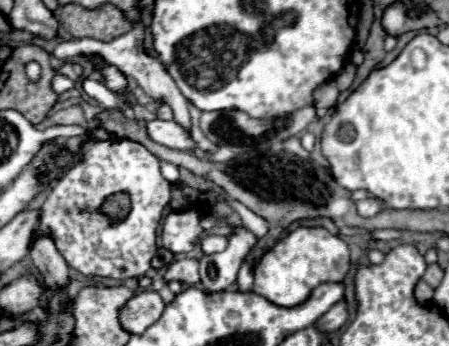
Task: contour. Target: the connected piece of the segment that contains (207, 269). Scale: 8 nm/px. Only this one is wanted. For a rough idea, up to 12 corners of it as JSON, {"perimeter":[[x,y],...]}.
{"perimeter":[[238,228],[220,254],[200,258],[200,284],[224,292],[256,236]]}

